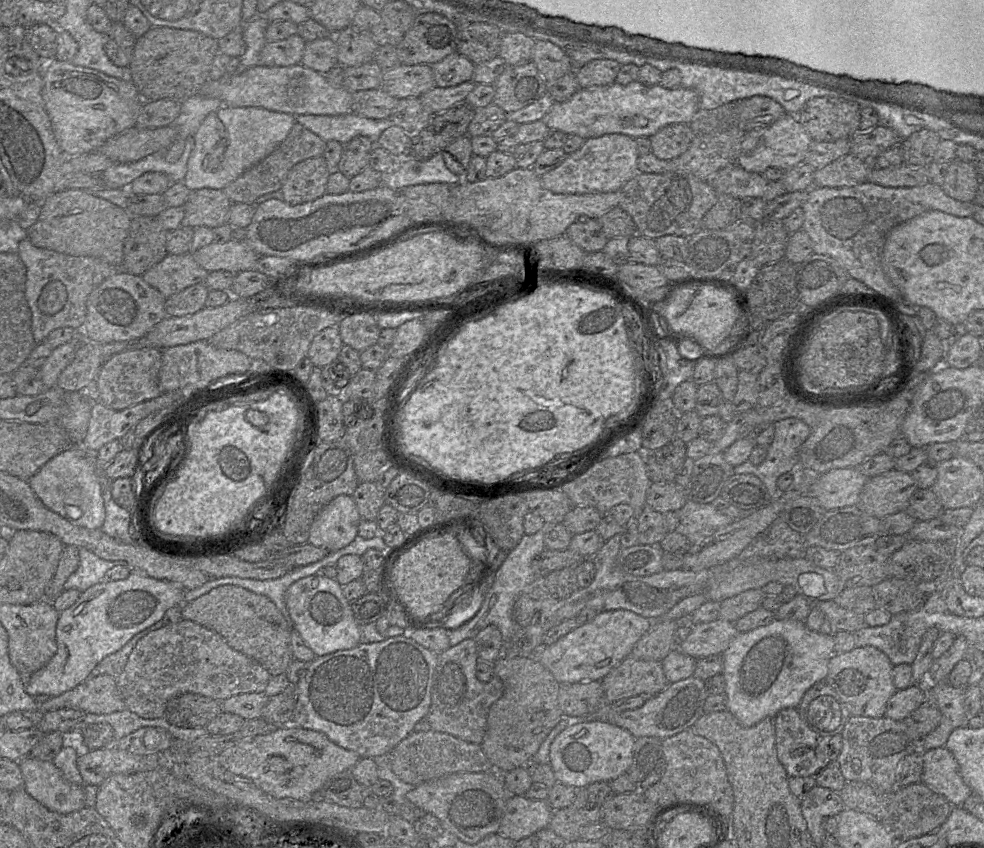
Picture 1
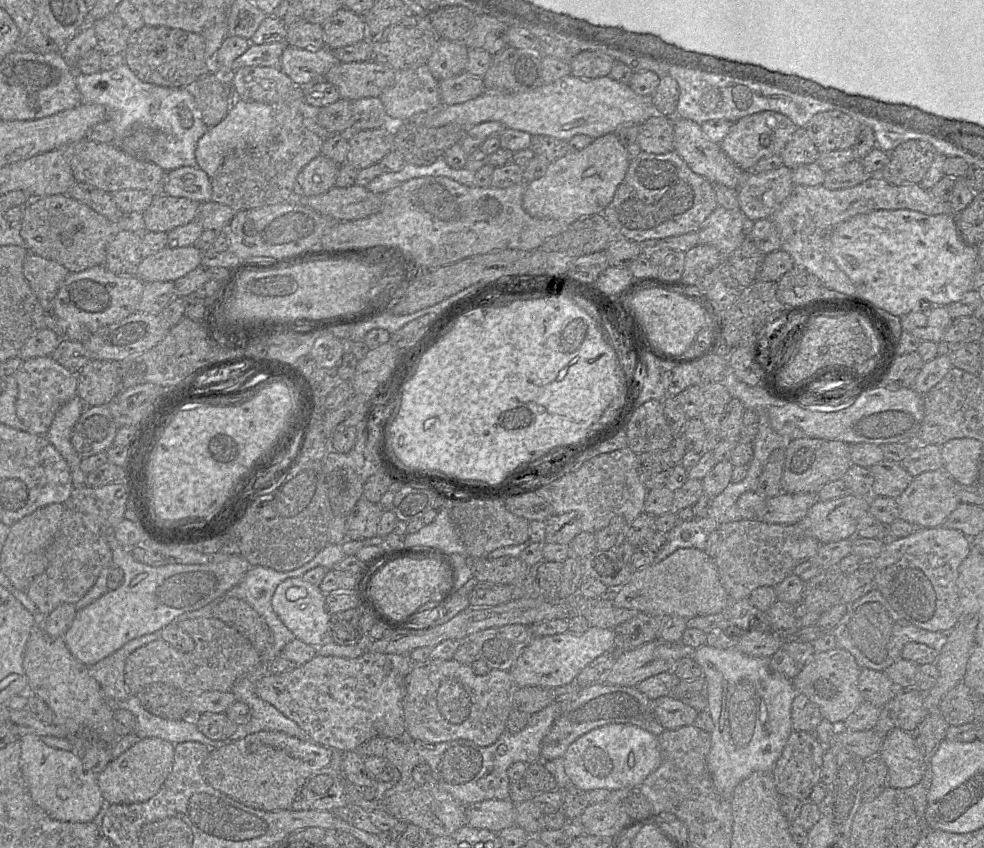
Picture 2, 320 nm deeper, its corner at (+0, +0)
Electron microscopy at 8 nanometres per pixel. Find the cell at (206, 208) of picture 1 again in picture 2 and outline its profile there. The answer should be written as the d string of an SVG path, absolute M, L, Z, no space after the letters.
M155 195L150 206L143 212L145 230L168 233L188 224L197 218L200 204L187 198Z

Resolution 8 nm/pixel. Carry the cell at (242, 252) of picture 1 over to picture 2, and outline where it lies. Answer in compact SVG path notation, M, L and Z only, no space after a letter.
M196 246L170 248L142 259L136 276L144 283L175 282L201 265L201 250Z

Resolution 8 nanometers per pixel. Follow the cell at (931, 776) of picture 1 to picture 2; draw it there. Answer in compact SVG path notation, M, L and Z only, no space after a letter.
M894 727L884 737L878 755L888 768L887 786L905 789L921 781L926 756L919 751L910 732Z

